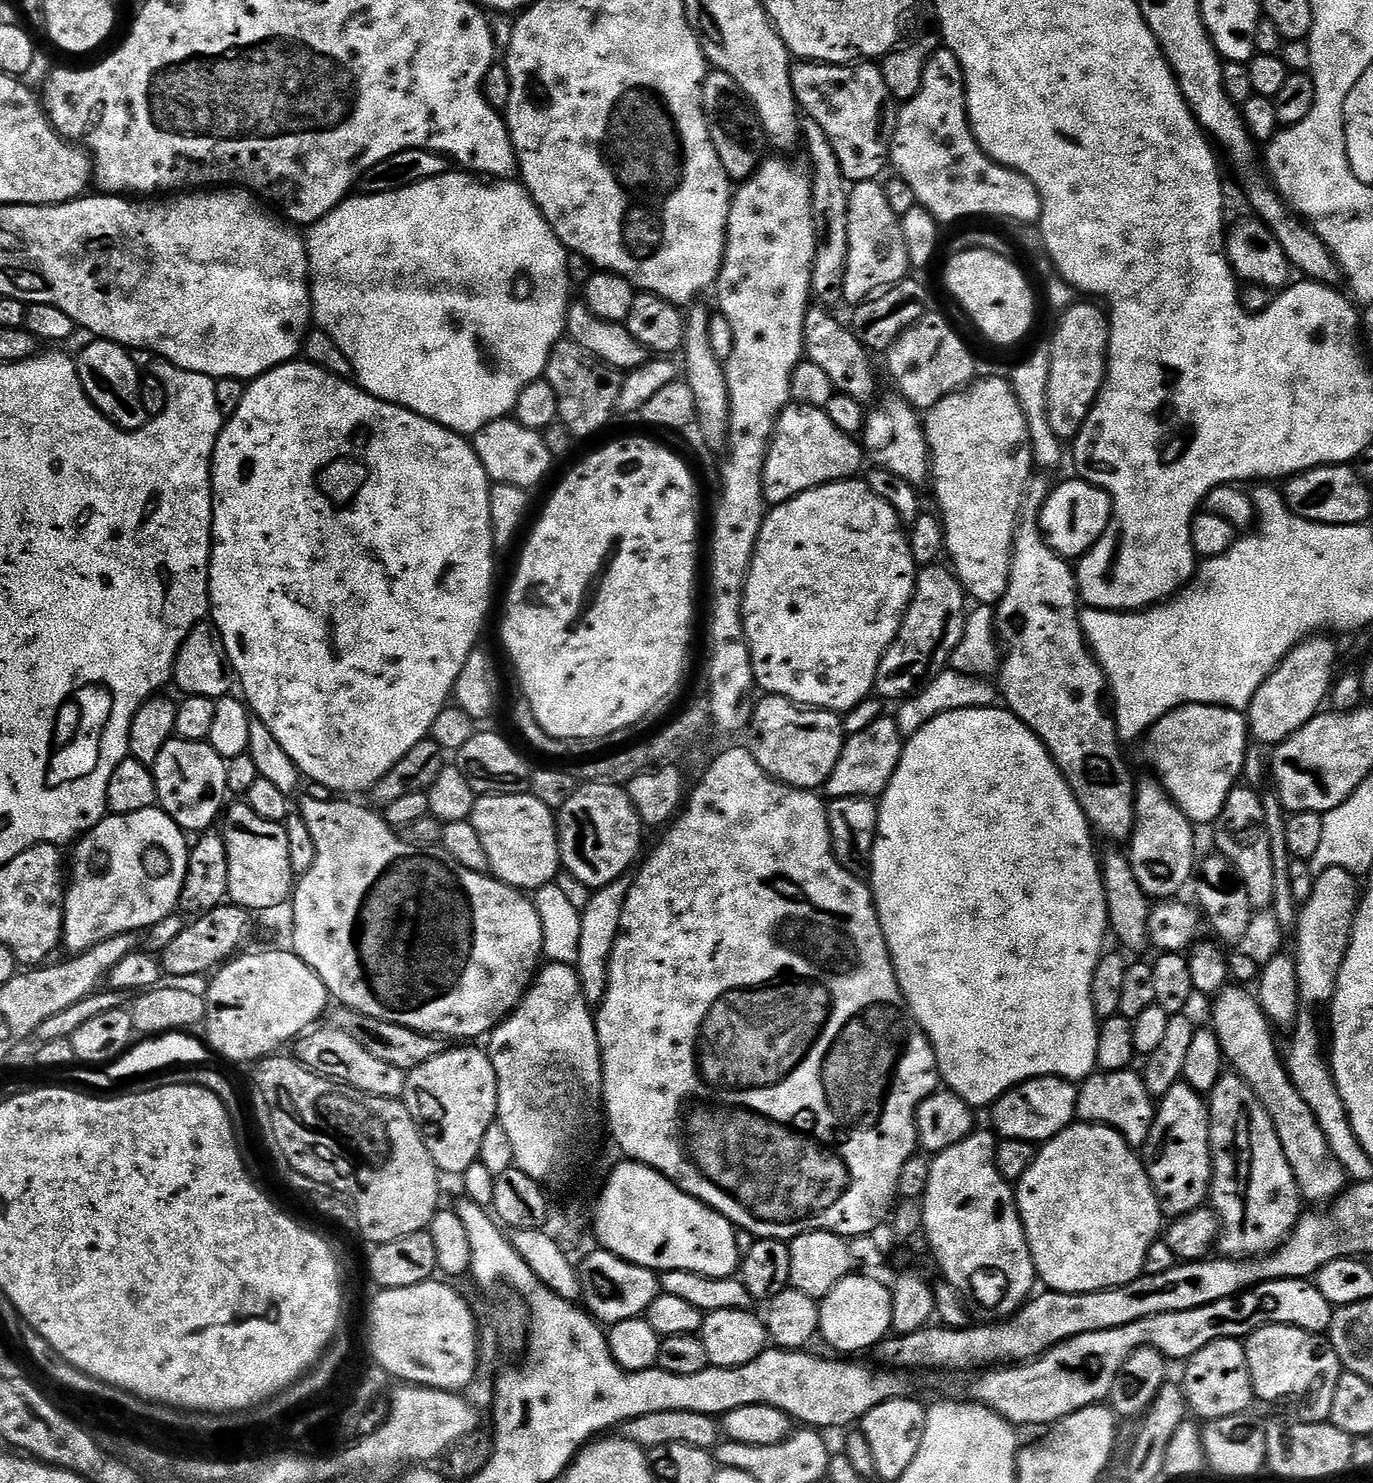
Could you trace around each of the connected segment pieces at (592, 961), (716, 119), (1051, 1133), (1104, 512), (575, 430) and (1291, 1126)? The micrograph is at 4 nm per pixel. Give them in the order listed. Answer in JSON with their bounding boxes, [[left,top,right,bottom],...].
[[575,875,632,1006],[702,70,766,182],[991,1076,1077,1142],[1040,478,1112,558],[543,338,621,438],[1211,986,1350,1206]]

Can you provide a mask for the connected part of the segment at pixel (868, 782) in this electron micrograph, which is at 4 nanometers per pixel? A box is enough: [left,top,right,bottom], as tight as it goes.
[826,714,905,800]

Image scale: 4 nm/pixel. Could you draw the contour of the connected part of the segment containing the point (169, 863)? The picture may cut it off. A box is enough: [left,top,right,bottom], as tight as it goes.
[62,806,190,953]

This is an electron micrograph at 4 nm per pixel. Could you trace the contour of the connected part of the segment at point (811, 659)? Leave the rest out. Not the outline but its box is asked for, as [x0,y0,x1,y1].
[744,478,918,714]

